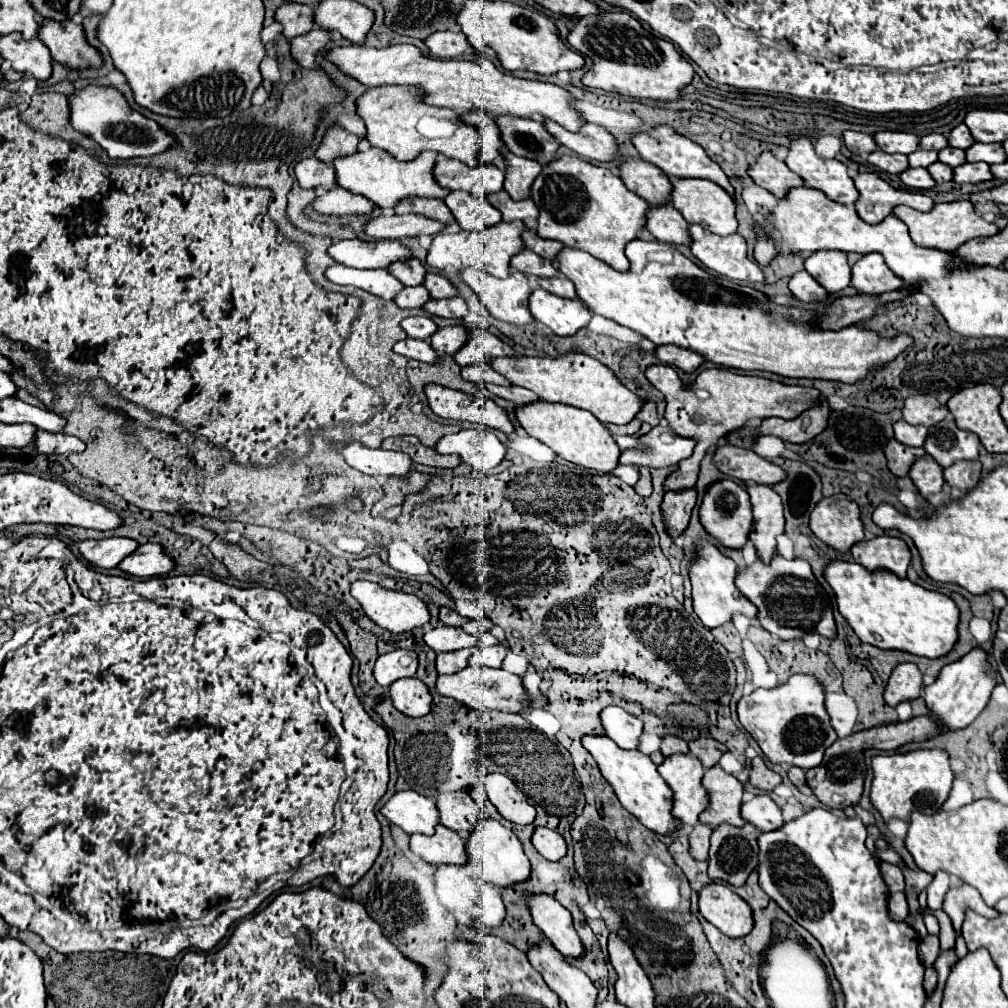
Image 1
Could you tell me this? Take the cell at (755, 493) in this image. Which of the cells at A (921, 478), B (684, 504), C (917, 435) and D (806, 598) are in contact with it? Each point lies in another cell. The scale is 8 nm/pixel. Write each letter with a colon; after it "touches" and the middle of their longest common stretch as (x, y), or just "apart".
A: apart
B: apart
C: apart
D: touches (769, 562)

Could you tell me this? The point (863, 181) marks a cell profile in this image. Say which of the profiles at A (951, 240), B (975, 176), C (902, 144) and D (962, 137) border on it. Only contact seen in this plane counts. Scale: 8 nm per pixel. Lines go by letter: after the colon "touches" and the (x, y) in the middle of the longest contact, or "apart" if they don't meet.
A: touches (913, 208)
B: apart
C: apart
D: apart

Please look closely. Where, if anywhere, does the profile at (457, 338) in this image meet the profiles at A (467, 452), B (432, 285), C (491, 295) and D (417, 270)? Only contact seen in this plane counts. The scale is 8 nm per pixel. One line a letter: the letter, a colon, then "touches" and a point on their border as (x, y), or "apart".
A: apart
B: apart
C: apart
D: apart

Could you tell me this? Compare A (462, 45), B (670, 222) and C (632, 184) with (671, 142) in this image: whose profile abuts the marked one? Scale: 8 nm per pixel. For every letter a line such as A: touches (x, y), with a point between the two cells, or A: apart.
A: apart
B: apart
C: touches (656, 166)

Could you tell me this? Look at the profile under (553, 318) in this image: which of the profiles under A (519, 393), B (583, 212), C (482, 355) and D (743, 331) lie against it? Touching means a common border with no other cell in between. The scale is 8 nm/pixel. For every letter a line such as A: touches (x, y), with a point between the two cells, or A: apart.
A: apart
B: apart
C: apart
D: touches (585, 305)

